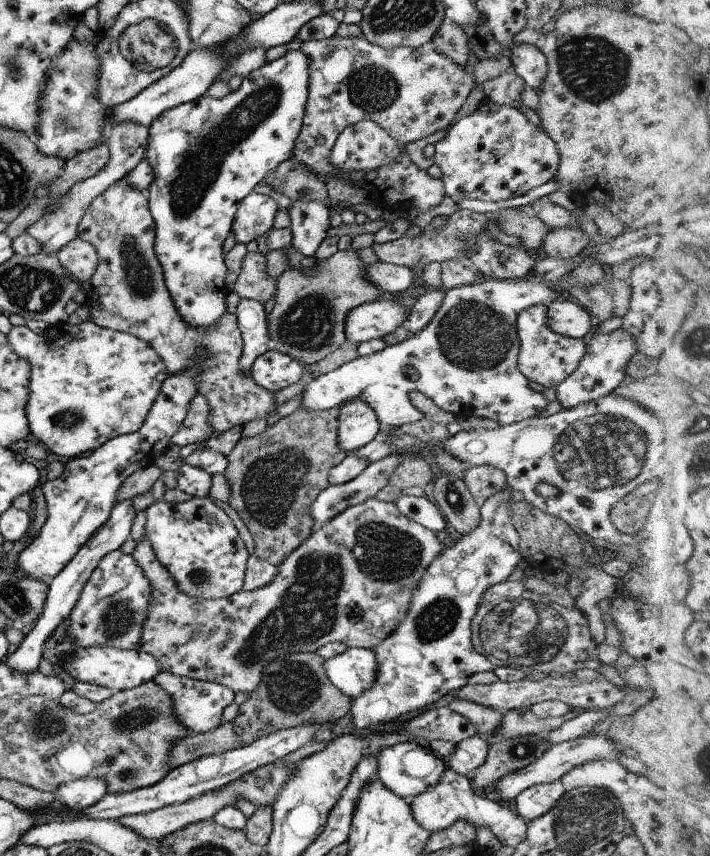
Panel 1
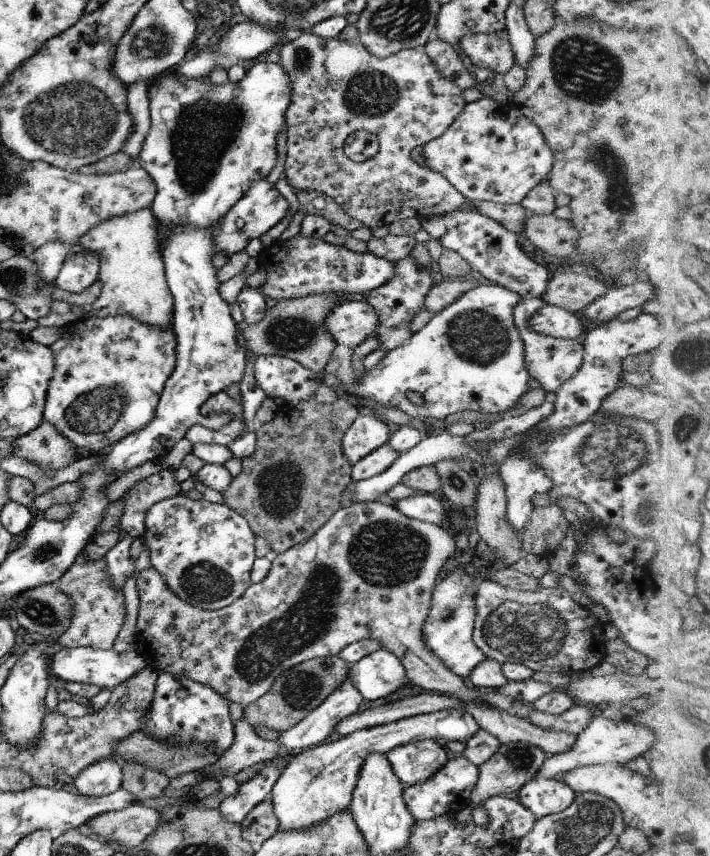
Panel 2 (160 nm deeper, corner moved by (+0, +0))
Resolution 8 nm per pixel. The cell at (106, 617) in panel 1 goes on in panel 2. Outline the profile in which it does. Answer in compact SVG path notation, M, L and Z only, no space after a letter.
M122 529L120 538L103 556L106 558L108 575L116 589L122 588L123 582L134 569L134 562L129 557L129 545L134 538Z

